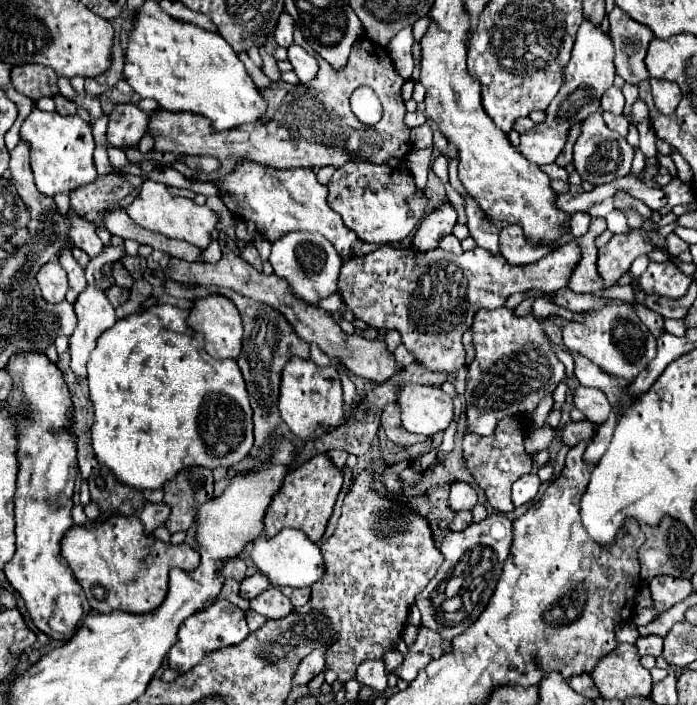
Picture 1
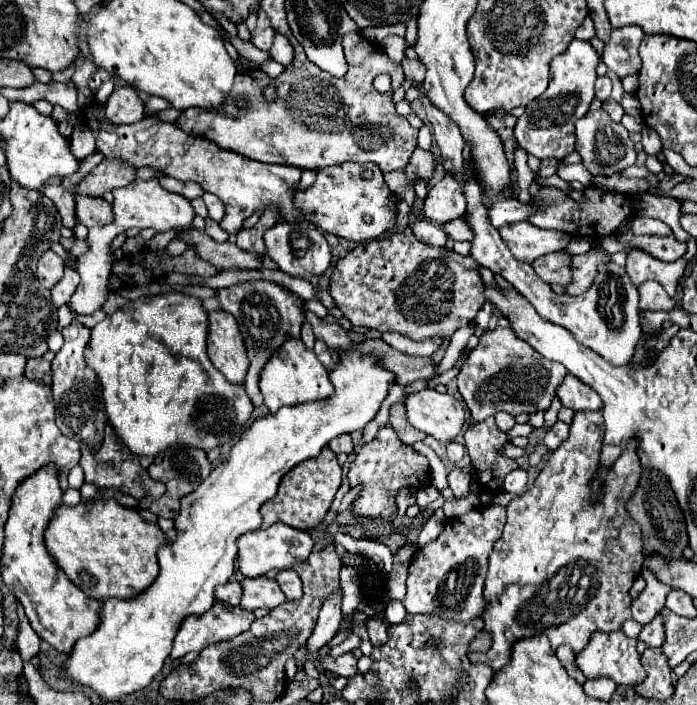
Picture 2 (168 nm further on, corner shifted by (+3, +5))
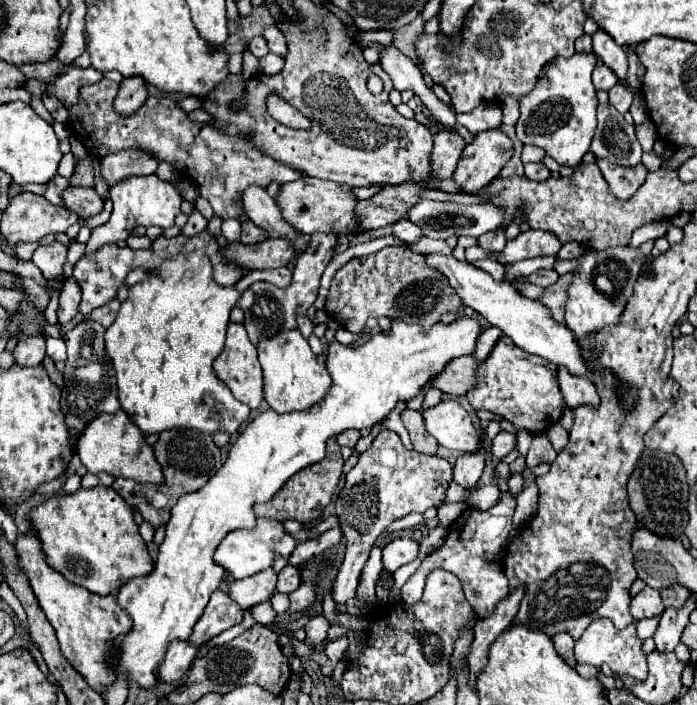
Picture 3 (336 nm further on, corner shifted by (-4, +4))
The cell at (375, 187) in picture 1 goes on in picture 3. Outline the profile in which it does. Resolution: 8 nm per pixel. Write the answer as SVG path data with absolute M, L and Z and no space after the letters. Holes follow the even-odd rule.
M303 175L301 179L287 183L279 189L277 195L277 205L295 229L299 229L305 235L313 233L335 233L335 235L357 235L359 231L359 219L355 217L355 205L357 197L353 195L355 189L335 183L335 181L325 181L317 177Z

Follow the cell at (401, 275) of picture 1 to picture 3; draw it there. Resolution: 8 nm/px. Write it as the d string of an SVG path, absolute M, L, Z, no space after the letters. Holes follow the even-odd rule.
M391 245L367 257L347 261L331 279L325 309L351 333L361 333L369 317L415 323L429 331L439 323L441 315L461 313L463 301L447 283L447 277L425 263L423 253L411 251L407 245Z

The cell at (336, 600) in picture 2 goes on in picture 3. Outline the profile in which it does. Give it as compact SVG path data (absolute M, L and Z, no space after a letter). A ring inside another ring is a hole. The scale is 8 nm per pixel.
M381 431L373 445L361 453L359 463L347 473L345 487L335 503L341 531L347 537L347 551L343 565L333 583L333 601L345 605L355 597L357 581L363 565L369 559L369 551L375 539L395 521L411 511L423 513L429 507L437 507L445 501L445 491L453 479L453 469L447 459L437 455L425 455L407 451L395 431Z

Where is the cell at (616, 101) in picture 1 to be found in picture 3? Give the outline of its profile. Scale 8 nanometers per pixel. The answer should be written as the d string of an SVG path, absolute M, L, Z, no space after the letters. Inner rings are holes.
M599 63L599 65L595 67L595 71L593 71L593 85L595 85L597 89L609 91L609 89L615 85L615 81L617 81L617 77L615 77L615 73L613 73L607 65Z

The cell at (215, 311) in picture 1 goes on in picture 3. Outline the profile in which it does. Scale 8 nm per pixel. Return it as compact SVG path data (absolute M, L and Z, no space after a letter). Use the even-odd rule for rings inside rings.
M229 323L227 327L227 343L219 357L213 363L215 373L219 379L231 389L235 399L243 401L251 409L257 409L263 399L263 377L261 377L261 365L257 361L257 347L249 341L249 335L241 323Z

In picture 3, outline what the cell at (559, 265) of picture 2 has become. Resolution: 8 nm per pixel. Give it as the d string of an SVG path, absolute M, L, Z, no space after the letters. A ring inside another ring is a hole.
M539 269L535 273L529 275L529 283L535 283L535 285L541 285L541 287L549 287L557 281L557 271L555 269Z

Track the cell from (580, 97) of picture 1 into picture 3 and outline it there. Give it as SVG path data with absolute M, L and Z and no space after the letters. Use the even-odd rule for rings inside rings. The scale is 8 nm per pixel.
M575 53L573 57L557 57L543 69L543 79L539 79L535 91L521 99L521 117L517 121L517 139L523 145L541 147L549 157L553 157L559 165L575 167L581 163L581 157L589 151L591 137L597 125L597 91L591 83L591 73L597 65L595 53Z

